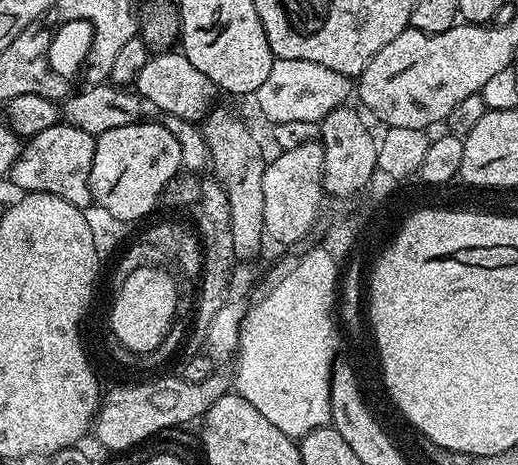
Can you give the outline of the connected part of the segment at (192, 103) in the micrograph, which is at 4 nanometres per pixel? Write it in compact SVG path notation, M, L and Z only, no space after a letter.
M168 49L152 54L142 67L141 73L137 73L133 84L134 90L140 99L151 103L159 110L159 113L176 115L190 123L199 123L206 119L209 108L216 102L217 88L215 84L201 73L178 50Z

